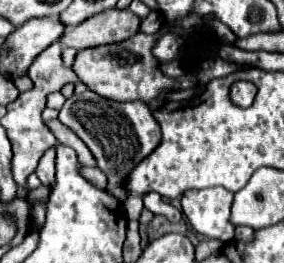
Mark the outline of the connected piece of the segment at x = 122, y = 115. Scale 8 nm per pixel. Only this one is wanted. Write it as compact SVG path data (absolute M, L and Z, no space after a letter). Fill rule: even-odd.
M84 91L82 95L72 95L66 99L58 121L70 127L92 151L98 161L98 167L108 177L108 193L116 195L116 199L124 201L124 179L126 175L144 159L148 157L160 143L160 125L156 123L154 111L146 101L110 101L92 91ZM126 157L126 159L124 159Z

